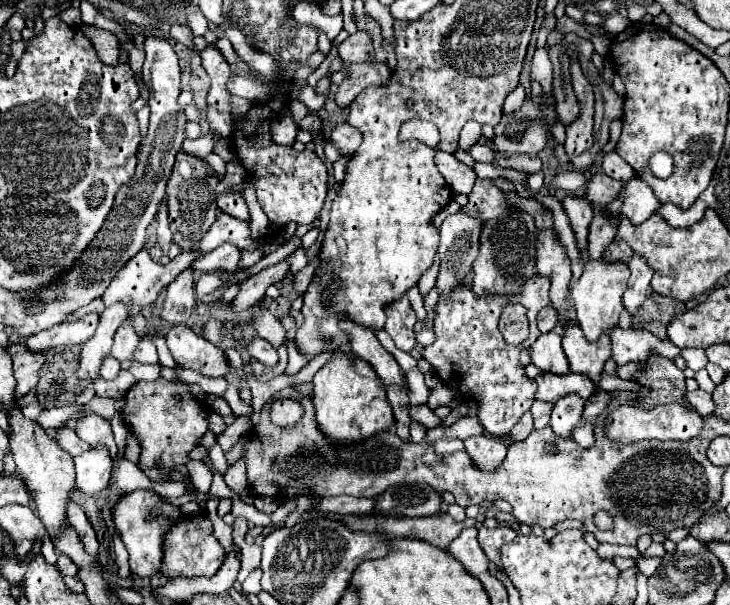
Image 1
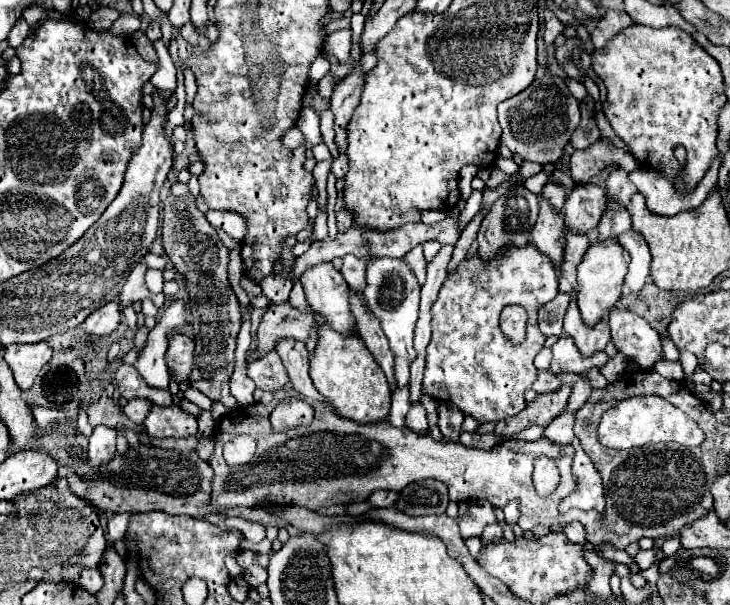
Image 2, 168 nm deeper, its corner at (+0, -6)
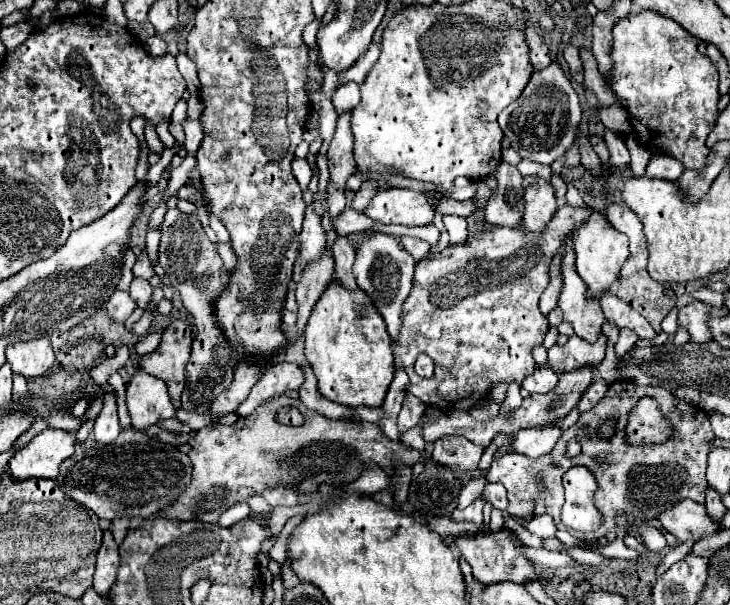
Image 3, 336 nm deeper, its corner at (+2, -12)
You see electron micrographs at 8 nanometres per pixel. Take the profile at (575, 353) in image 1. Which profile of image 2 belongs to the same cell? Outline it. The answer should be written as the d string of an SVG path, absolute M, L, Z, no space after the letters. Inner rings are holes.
M575 294L565 314L565 332L573 338L575 346L579 348L583 356L593 356L595 352L605 350L607 342L611 340L607 322L599 322L599 326L593 326L593 328L583 326L583 320L581 320L581 314L575 302Z

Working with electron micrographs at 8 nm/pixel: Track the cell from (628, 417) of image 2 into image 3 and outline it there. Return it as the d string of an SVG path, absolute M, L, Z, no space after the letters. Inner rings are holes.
M641 398L629 414L627 440L633 444L661 444L673 436L673 426L661 416L653 398Z

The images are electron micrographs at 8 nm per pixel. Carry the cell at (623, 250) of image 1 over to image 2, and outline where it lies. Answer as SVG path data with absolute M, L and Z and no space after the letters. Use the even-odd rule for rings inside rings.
M611 204L605 208L603 220L597 226L597 240L603 242L607 238L617 240L619 234L623 234L627 228L631 228L631 216L627 214L625 208L621 208L619 204Z

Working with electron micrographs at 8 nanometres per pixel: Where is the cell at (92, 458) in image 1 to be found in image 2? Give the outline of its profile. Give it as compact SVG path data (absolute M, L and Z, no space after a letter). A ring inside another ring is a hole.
M95 426L87 446L87 460L93 470L103 468L115 456L115 430L107 426Z

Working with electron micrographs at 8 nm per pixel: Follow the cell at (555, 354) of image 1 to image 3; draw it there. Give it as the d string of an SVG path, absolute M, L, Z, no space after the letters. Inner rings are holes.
M603 332L599 334L595 344L589 344L577 334L573 334L567 340L567 344L563 346L555 344L549 348L549 366L555 372L573 370L573 368L579 368L581 364L597 366L605 358L605 350L607 350L607 336Z

